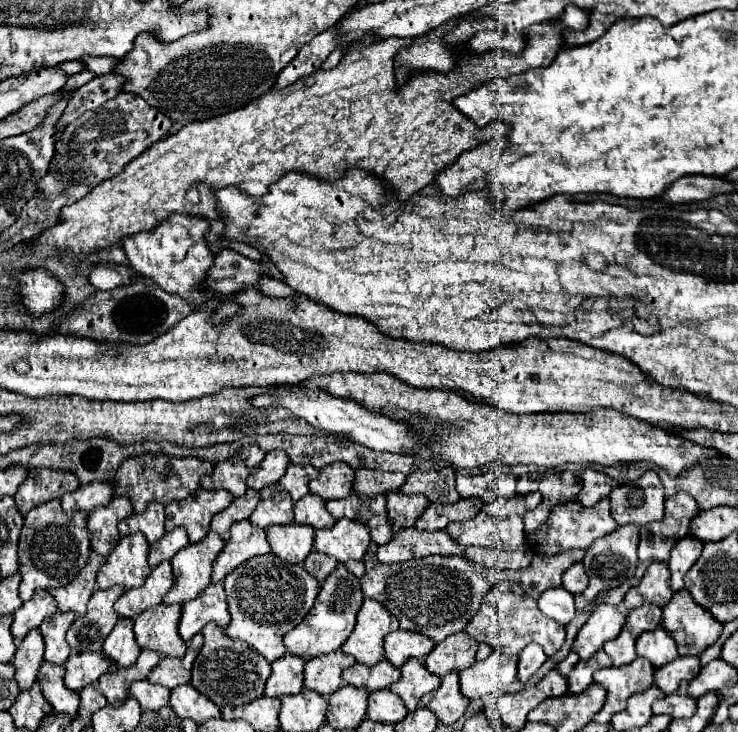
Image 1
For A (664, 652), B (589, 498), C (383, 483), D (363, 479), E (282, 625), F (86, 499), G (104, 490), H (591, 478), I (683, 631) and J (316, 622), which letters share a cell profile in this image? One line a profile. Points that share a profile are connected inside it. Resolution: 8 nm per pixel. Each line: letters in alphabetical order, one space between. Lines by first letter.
A
B H
C D
E
F G
I
J

